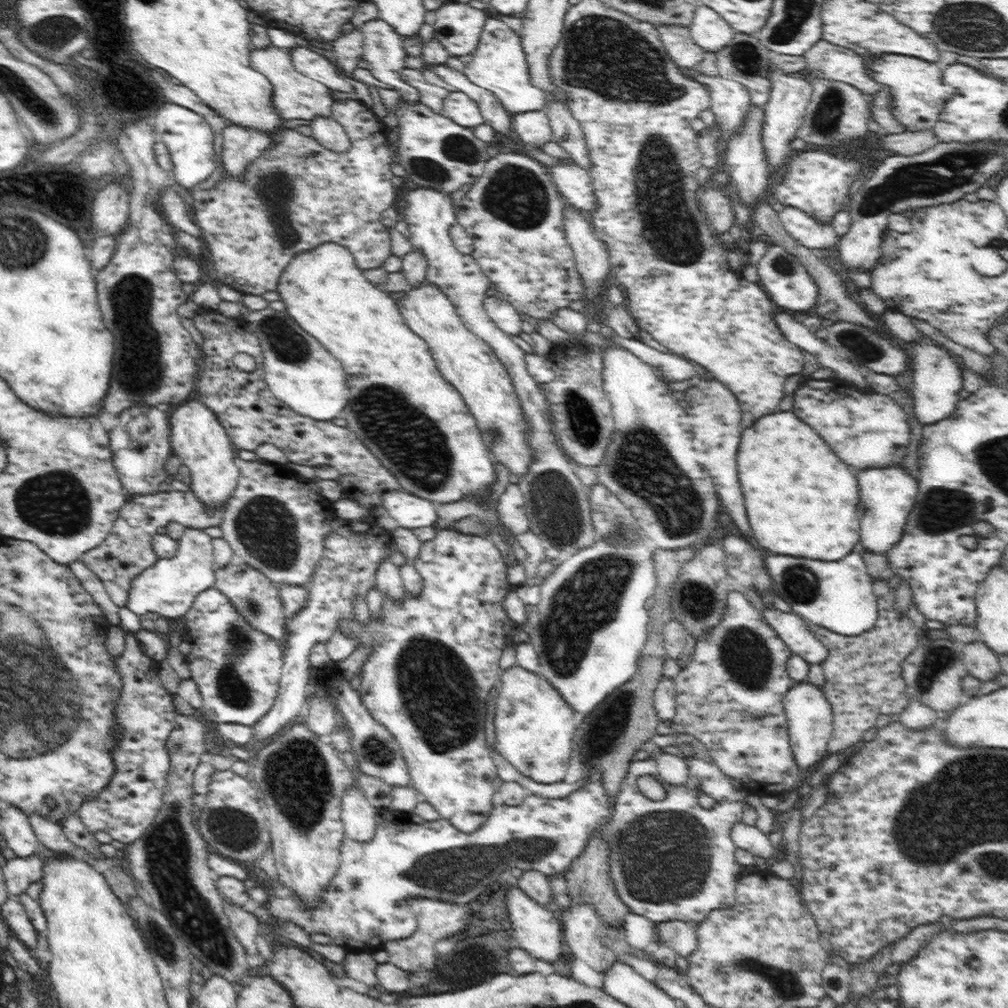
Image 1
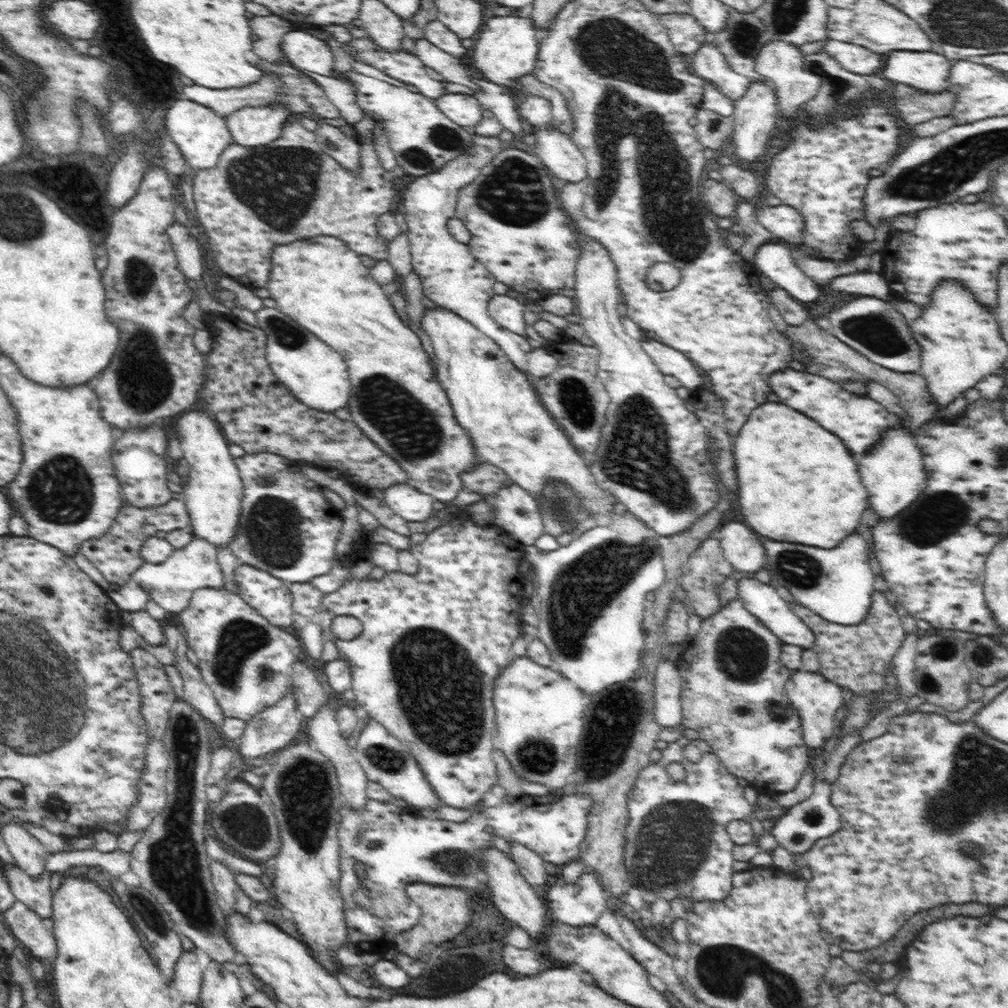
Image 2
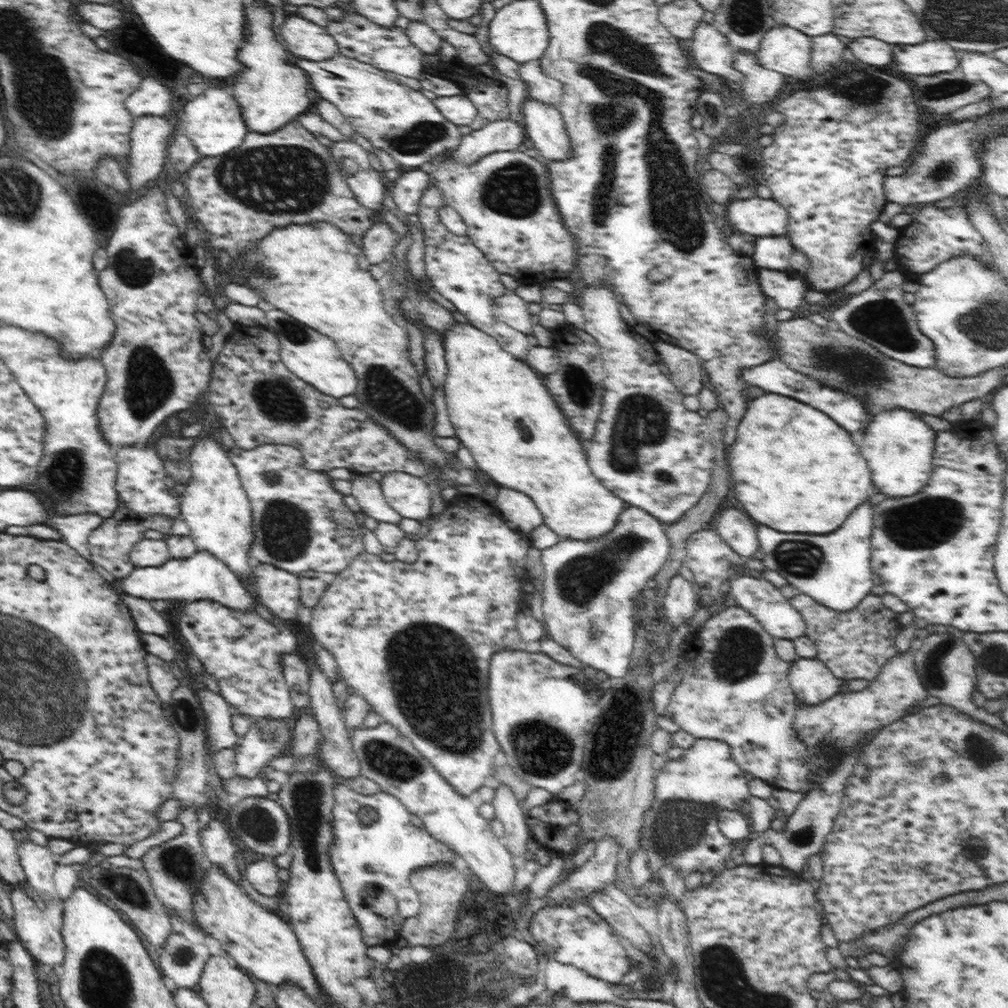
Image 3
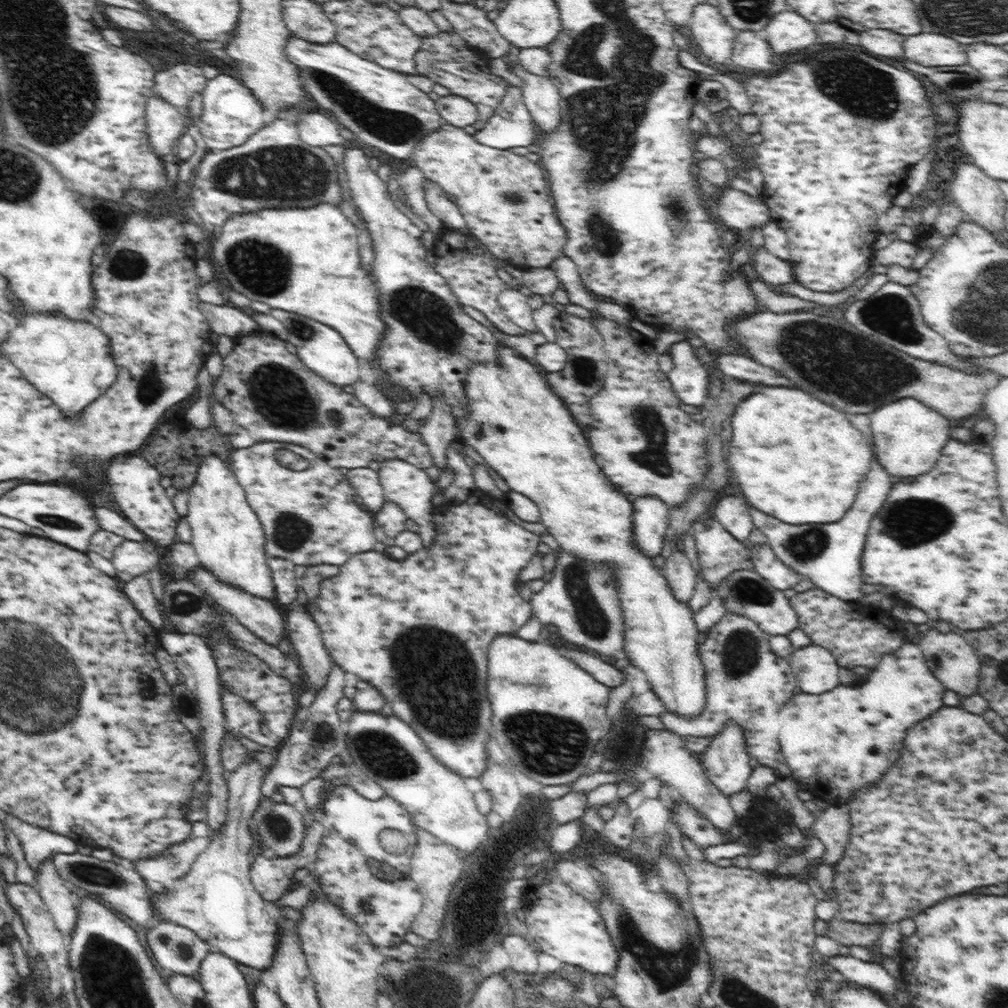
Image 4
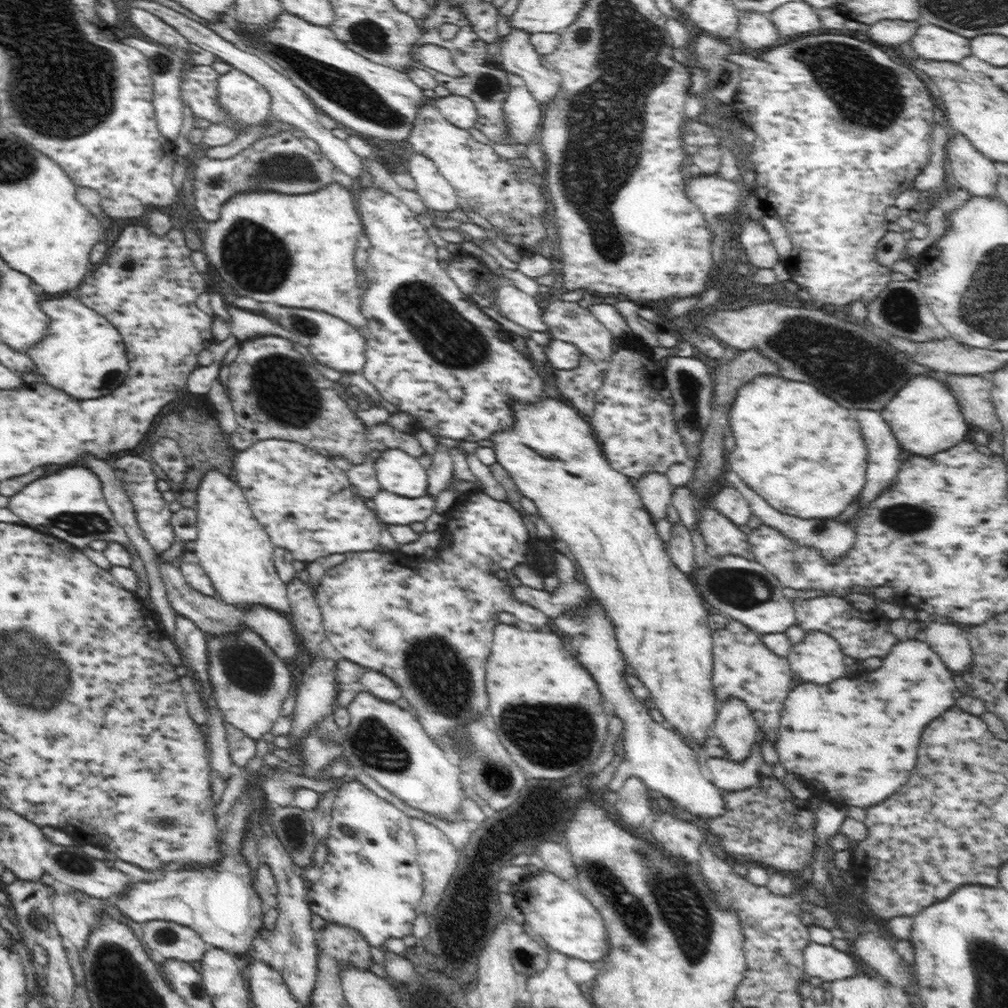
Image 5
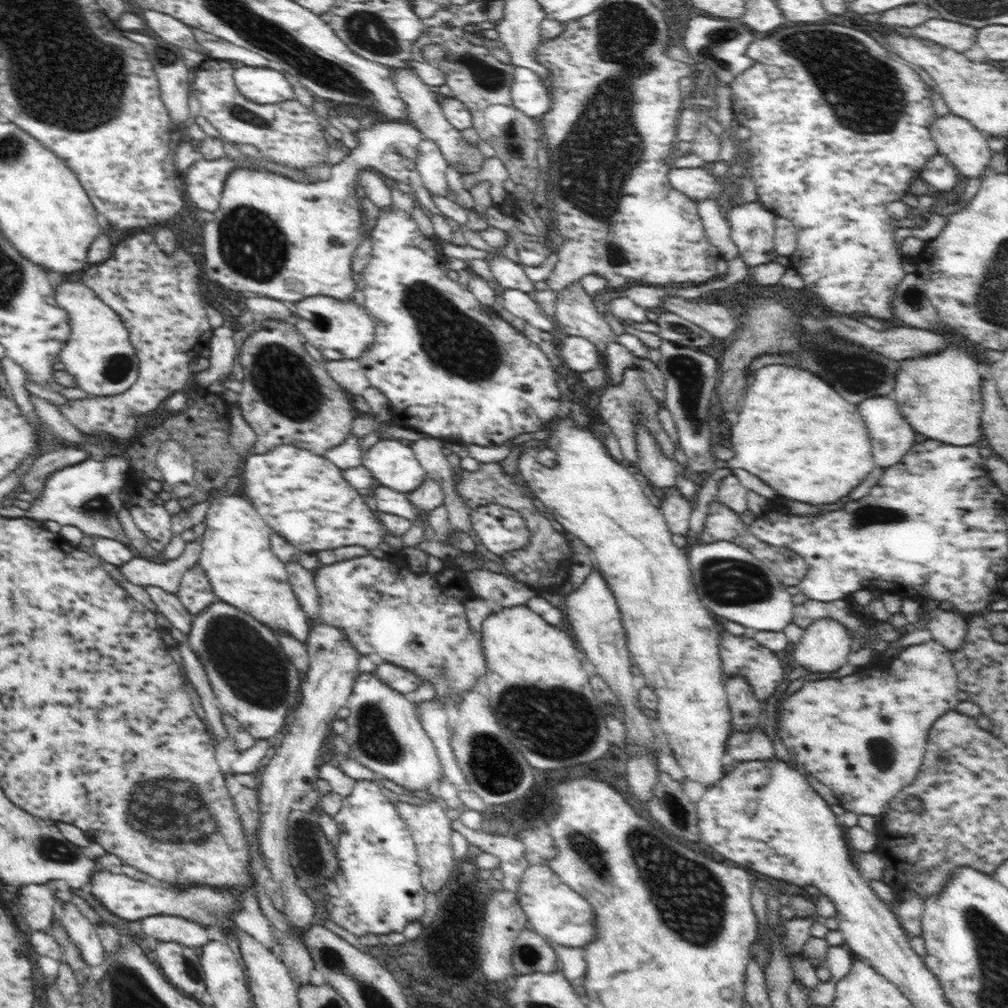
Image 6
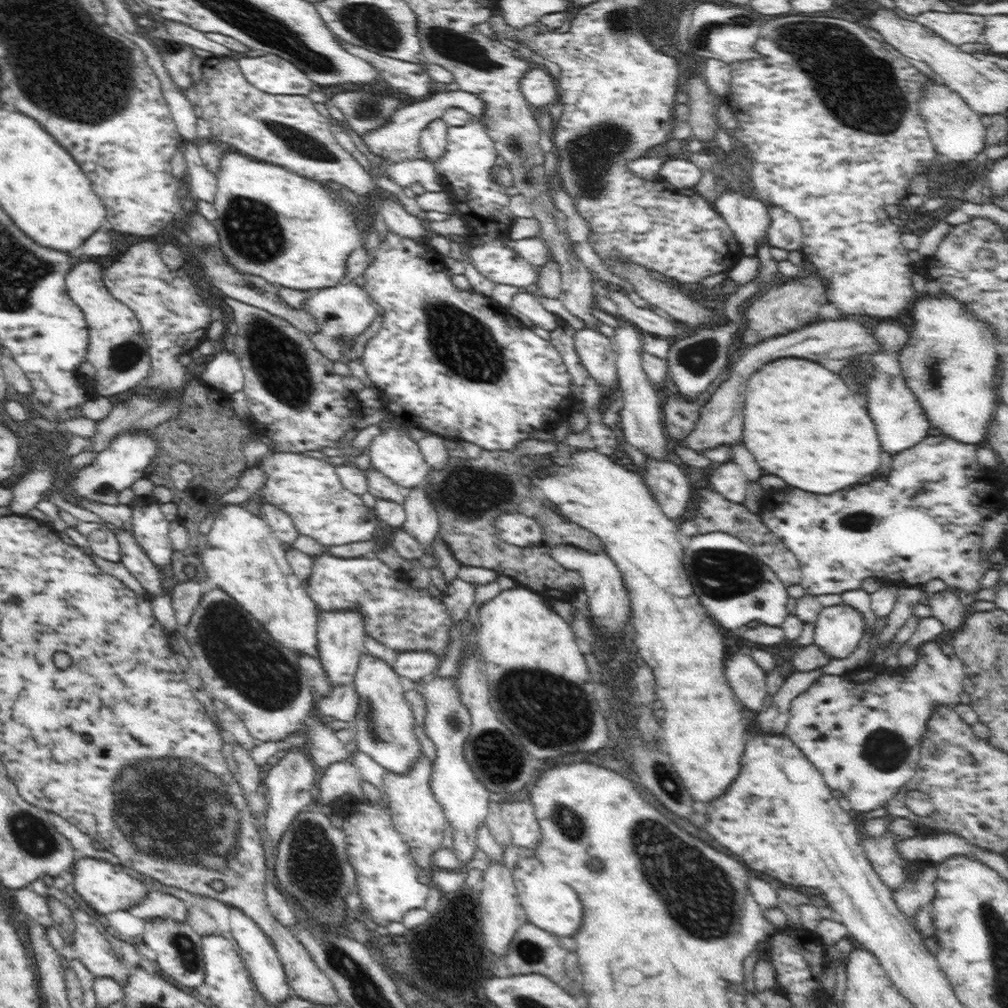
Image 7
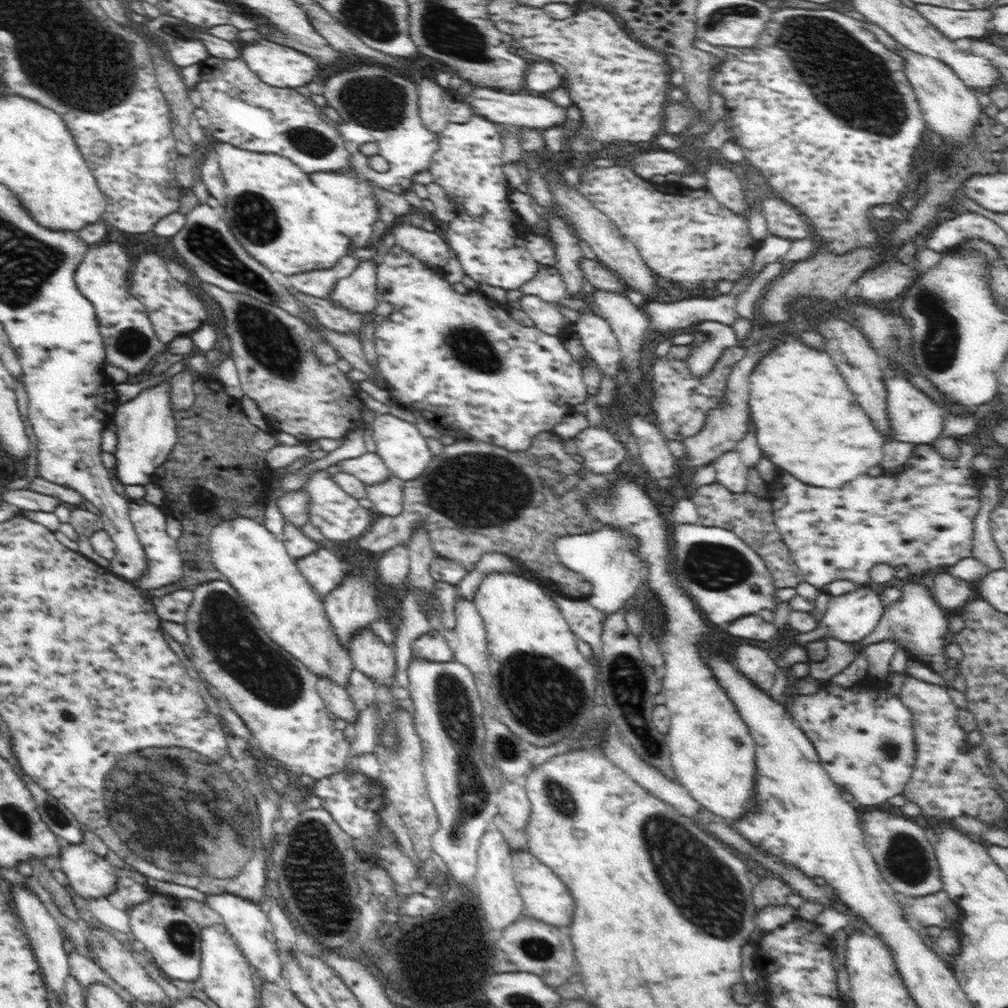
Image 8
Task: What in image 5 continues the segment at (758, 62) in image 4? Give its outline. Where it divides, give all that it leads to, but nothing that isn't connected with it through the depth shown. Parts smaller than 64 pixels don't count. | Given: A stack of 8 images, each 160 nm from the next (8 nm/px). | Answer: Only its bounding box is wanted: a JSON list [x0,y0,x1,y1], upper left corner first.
[738,11,780,52]

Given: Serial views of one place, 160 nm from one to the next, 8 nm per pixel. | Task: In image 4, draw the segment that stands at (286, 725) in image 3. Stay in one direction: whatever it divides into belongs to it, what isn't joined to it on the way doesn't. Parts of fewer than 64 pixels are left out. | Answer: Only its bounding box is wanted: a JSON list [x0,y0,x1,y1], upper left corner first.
[153,758,280,970]

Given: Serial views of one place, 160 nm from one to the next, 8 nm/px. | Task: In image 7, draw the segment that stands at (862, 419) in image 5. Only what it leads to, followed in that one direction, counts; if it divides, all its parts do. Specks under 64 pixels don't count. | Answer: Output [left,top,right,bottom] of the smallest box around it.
[863,322,932,458]

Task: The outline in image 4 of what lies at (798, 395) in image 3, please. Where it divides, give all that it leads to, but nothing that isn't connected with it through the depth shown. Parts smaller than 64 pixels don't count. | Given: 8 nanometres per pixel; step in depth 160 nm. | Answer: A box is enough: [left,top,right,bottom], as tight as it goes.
[716,354,794,386]

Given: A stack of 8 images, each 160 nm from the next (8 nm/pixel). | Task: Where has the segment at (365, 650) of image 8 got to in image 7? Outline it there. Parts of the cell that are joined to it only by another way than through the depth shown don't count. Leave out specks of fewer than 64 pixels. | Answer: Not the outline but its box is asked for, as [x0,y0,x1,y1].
[351,652,424,774]

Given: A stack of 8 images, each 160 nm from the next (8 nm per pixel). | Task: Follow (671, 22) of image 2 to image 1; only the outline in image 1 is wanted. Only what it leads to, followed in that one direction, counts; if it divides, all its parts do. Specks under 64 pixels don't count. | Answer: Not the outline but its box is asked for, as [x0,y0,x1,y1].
[656,25,704,70]

